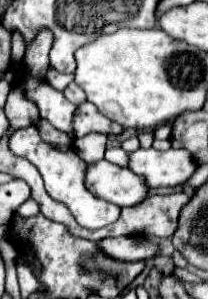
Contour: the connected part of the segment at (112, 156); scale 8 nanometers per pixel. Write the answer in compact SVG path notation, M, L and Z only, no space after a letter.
M115 147L106 149L104 158L112 163L115 163L121 167L128 166L129 157L121 147Z

